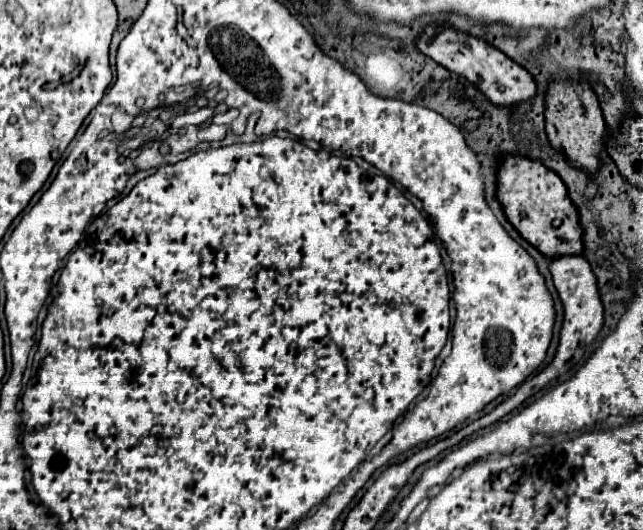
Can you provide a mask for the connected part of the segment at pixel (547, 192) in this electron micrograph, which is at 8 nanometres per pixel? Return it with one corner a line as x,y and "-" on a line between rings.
506,155
498,169
496,199
514,229
546,257
582,253
582,227
578,223
576,207
572,205
562,179
542,163
520,155

